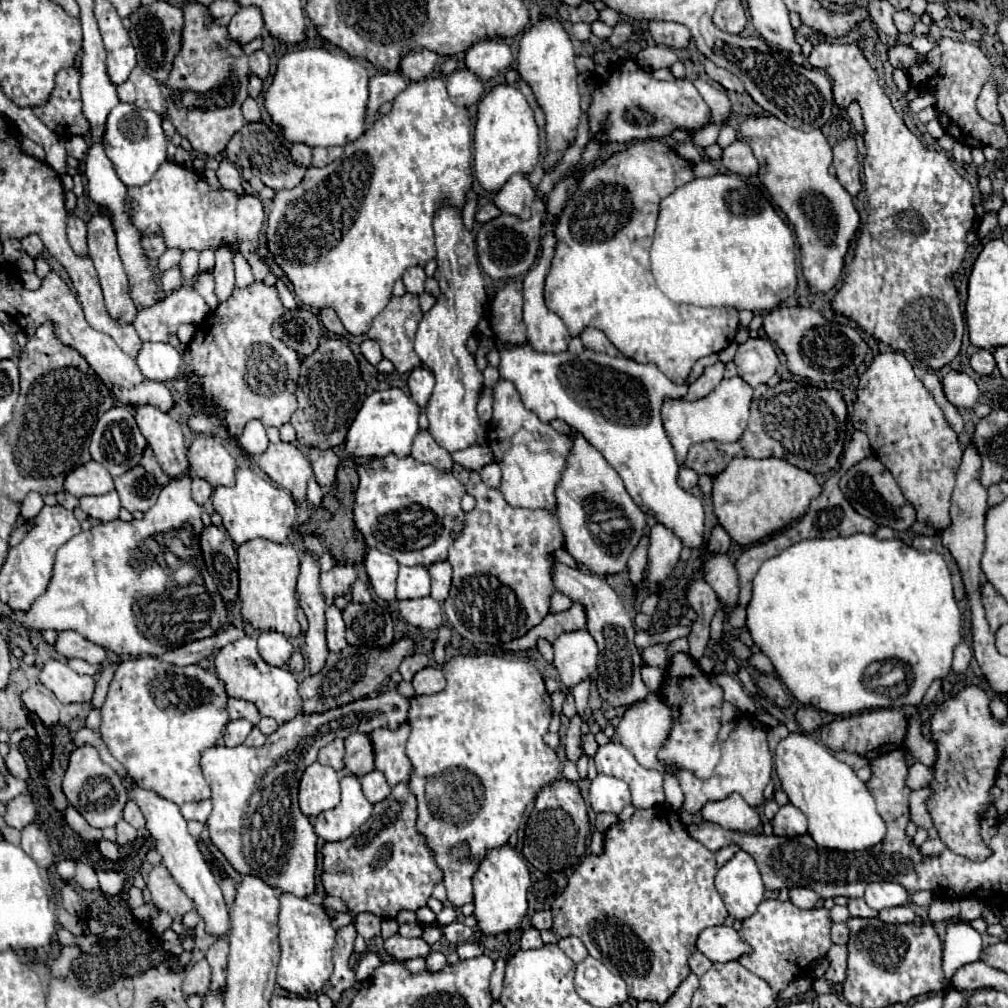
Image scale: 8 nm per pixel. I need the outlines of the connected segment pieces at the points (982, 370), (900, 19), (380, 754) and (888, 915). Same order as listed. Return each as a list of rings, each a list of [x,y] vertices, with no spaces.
[[[977,350],[973,356],[971,356],[971,368],[977,372],[977,374],[983,374],[983,376],[989,376],[995,368],[995,360],[993,360],[993,354],[989,350]]]
[[[899,10],[893,14],[893,20],[895,20],[895,26],[899,28],[901,34],[913,34],[913,28],[915,28],[915,18],[911,12],[907,10]]]
[[[403,722],[397,730],[379,728],[371,732],[371,742],[375,748],[375,768],[379,768],[391,786],[397,782],[409,782],[413,774],[413,764],[405,754],[405,742],[411,726]]]
[[[895,906],[895,908],[885,908],[879,912],[879,918],[887,924],[905,924],[905,922],[913,922],[915,918],[915,910],[911,906]]]

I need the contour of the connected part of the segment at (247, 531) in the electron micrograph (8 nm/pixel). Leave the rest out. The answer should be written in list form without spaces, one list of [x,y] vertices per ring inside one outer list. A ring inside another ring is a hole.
[[[239,468],[235,486],[215,488],[213,508],[221,514],[223,526],[237,546],[253,538],[265,538],[277,544],[285,544],[295,522],[295,500],[291,492],[249,468]]]

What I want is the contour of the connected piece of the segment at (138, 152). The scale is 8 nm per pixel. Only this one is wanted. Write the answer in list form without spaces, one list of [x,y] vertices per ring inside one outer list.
[[[119,102],[107,118],[107,130],[103,136],[105,152],[113,160],[115,170],[125,186],[141,186],[151,180],[163,160],[167,160],[167,140],[161,128],[161,116],[151,110],[141,110],[133,104]]]

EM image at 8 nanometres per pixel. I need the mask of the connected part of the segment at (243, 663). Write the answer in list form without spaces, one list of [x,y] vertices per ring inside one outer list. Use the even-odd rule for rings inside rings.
[[[243,636],[227,646],[223,646],[215,658],[215,670],[219,678],[227,684],[229,698],[239,698],[253,702],[261,716],[273,718],[277,724],[293,720],[301,708],[303,698],[299,696],[299,682],[287,668],[269,666],[257,652],[257,642],[251,636]]]

